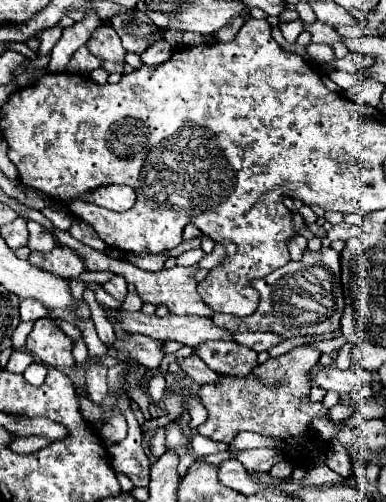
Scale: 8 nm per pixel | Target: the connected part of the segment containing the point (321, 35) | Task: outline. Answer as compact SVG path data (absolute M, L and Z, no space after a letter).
M315 21L311 25L305 25L305 29L313 35L313 41L315 43L327 43L327 45L333 45L337 39L339 39L339 33L327 25L327 23L321 23L321 21Z

